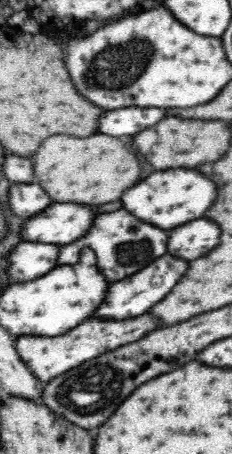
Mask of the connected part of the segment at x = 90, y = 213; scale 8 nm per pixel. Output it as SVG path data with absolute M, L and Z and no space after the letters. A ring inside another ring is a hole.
M54 203L44 213L26 219L22 241L68 245L86 235L96 219L96 211L90 205Z

